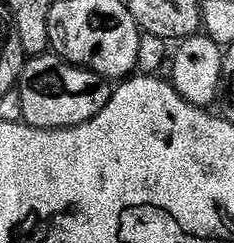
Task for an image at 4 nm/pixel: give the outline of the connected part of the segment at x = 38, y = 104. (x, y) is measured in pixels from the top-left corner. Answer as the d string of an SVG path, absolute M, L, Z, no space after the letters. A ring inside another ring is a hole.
M54 55L30 58L23 66L17 88L21 95L21 107L25 111L23 121L38 129L68 129L69 127L77 127L81 123L96 117L105 107L105 103L109 103L113 92L112 82L108 81L106 77L76 65L70 65L68 61Z

